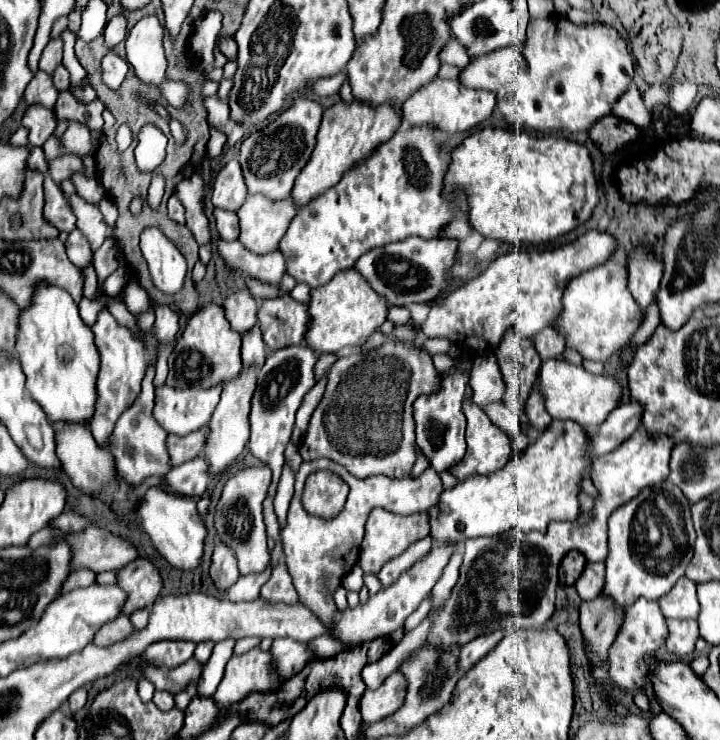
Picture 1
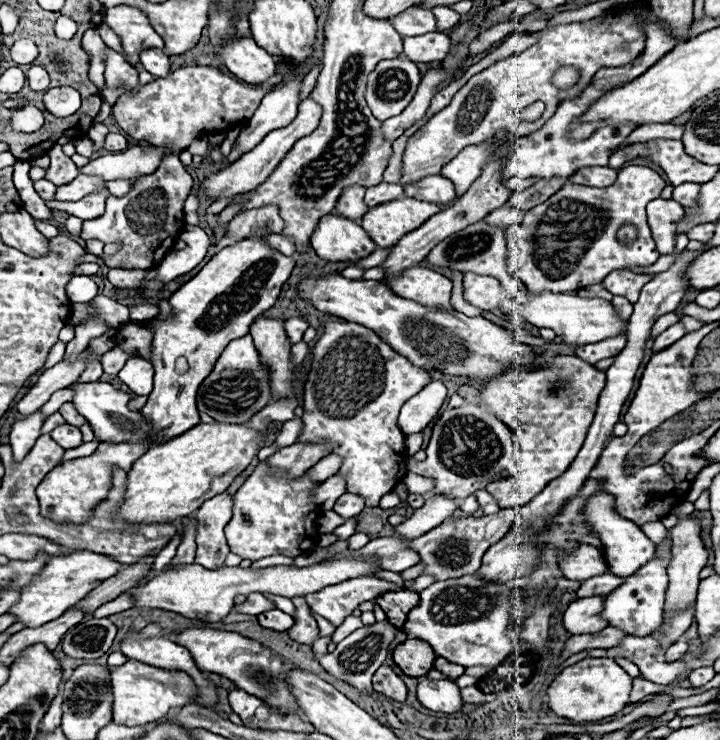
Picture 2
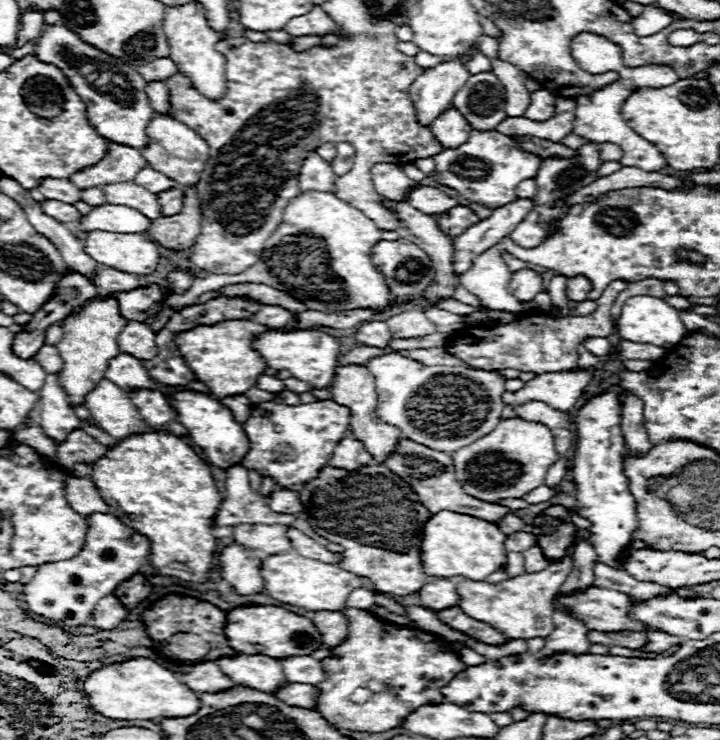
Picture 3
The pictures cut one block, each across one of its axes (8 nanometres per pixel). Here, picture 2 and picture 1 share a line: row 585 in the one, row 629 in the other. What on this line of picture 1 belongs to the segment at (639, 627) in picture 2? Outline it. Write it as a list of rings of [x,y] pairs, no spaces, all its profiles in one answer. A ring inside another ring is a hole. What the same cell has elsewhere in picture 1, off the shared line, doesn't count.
[[[638,598],[632,606],[628,606],[624,624],[622,624],[614,644],[608,650],[608,664],[610,664],[612,684],[620,686],[624,690],[634,690],[634,688],[642,686],[644,684],[644,674],[648,670],[642,658],[646,654],[656,654],[658,648],[664,644],[666,636],[668,636],[666,618],[664,618],[658,602],[648,602],[644,598]]]

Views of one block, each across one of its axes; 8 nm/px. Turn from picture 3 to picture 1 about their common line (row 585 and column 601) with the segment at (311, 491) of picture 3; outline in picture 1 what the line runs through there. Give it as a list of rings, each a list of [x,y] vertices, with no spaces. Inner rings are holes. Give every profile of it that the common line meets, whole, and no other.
[[[546,360],[542,362],[538,374],[538,388],[544,394],[544,406],[552,418],[558,420],[574,420],[588,430],[596,430],[604,418],[620,404],[622,386],[610,374],[590,374],[582,366],[564,364],[560,360]]]

